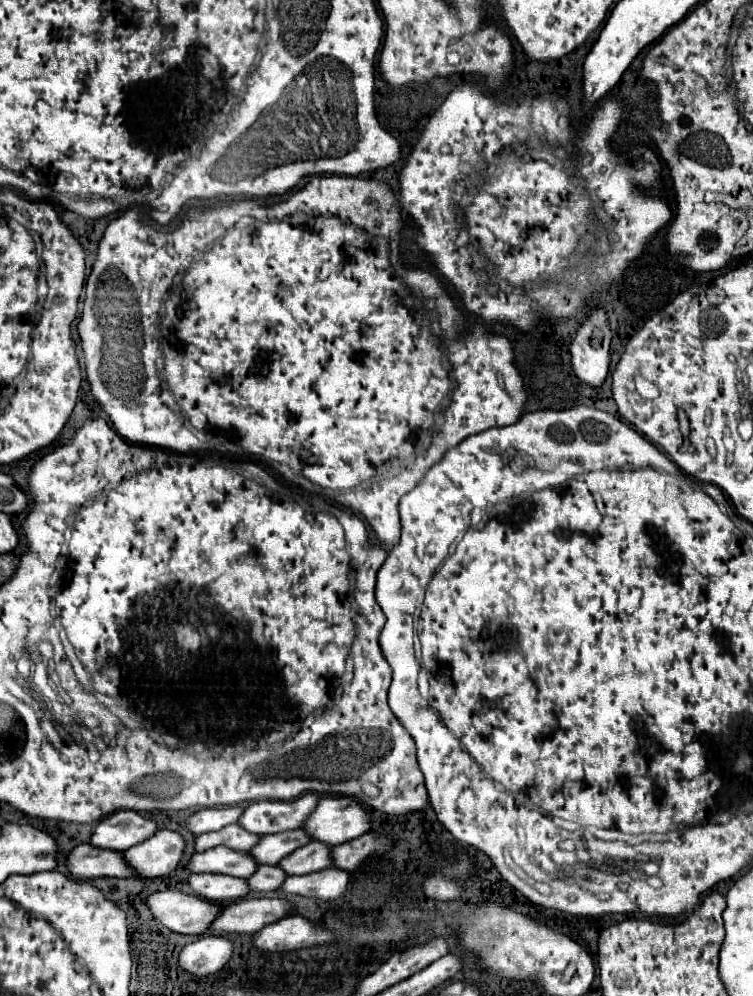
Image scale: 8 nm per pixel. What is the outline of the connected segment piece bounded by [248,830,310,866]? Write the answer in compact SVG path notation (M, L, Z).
M302 830L268 834L268 836L262 836L258 840L258 844L248 850L248 854L258 864L272 864L274 866L278 860L282 860L282 856L288 856L294 848L300 848L306 842L310 842L310 838Z

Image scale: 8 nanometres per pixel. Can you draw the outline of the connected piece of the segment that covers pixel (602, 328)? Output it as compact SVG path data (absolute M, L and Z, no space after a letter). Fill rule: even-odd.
M594 310L580 326L572 346L572 370L580 382L590 388L602 386L610 368L610 340L612 332L604 310Z

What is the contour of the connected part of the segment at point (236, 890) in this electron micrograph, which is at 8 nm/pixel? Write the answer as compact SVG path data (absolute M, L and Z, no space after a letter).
M192 874L188 884L196 896L210 902L230 902L248 894L246 880L234 880L232 876L214 876L214 874Z

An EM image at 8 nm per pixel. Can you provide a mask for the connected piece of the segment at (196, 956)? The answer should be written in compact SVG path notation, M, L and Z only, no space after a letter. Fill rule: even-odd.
M206 936L192 944L186 944L180 952L178 964L192 976L208 976L222 970L232 958L232 942L218 936Z

